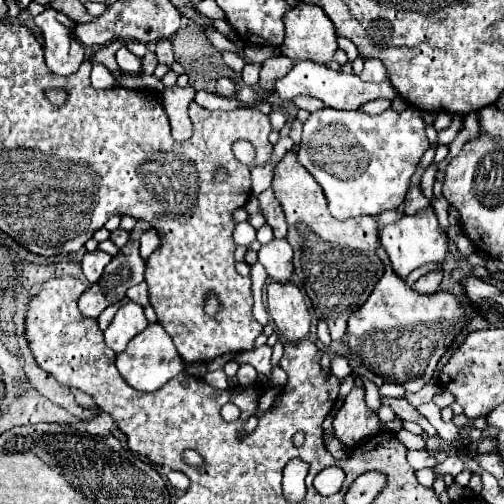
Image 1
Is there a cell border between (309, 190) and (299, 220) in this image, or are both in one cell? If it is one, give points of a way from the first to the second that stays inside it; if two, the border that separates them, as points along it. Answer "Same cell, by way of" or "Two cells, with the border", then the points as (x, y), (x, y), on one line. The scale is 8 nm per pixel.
Same cell, by way of (303, 205)

